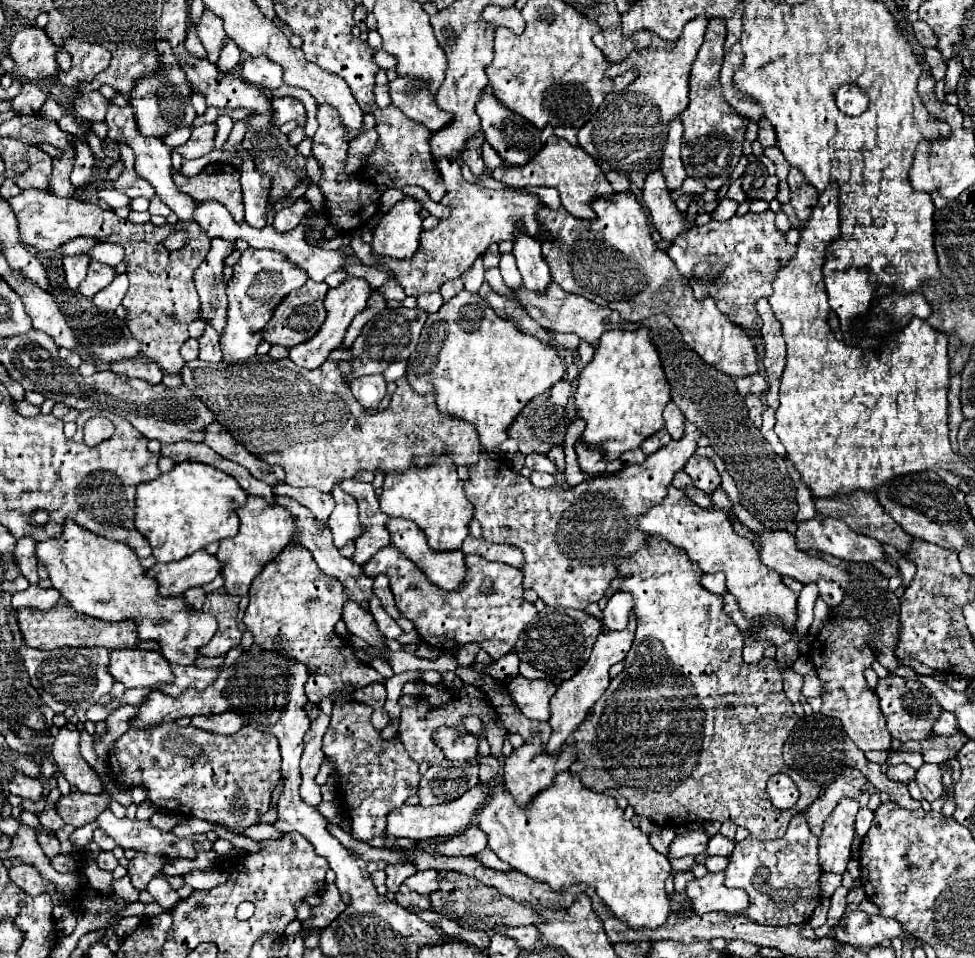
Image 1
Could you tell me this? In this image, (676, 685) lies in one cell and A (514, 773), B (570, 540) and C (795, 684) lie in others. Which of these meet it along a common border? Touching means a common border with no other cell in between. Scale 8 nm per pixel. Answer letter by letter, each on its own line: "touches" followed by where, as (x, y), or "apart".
A: touches (575, 756)
B: touches (629, 555)
C: touches (785, 693)

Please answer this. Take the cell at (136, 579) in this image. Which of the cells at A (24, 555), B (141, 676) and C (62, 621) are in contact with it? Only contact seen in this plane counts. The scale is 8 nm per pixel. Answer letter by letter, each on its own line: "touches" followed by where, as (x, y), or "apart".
A: touches (35, 553)
B: touches (165, 657)
C: touches (112, 622)

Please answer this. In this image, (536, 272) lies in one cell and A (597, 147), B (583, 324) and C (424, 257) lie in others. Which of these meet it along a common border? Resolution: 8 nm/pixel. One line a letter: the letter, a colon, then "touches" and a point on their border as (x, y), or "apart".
A: apart
B: touches (537, 291)
C: touches (527, 235)

